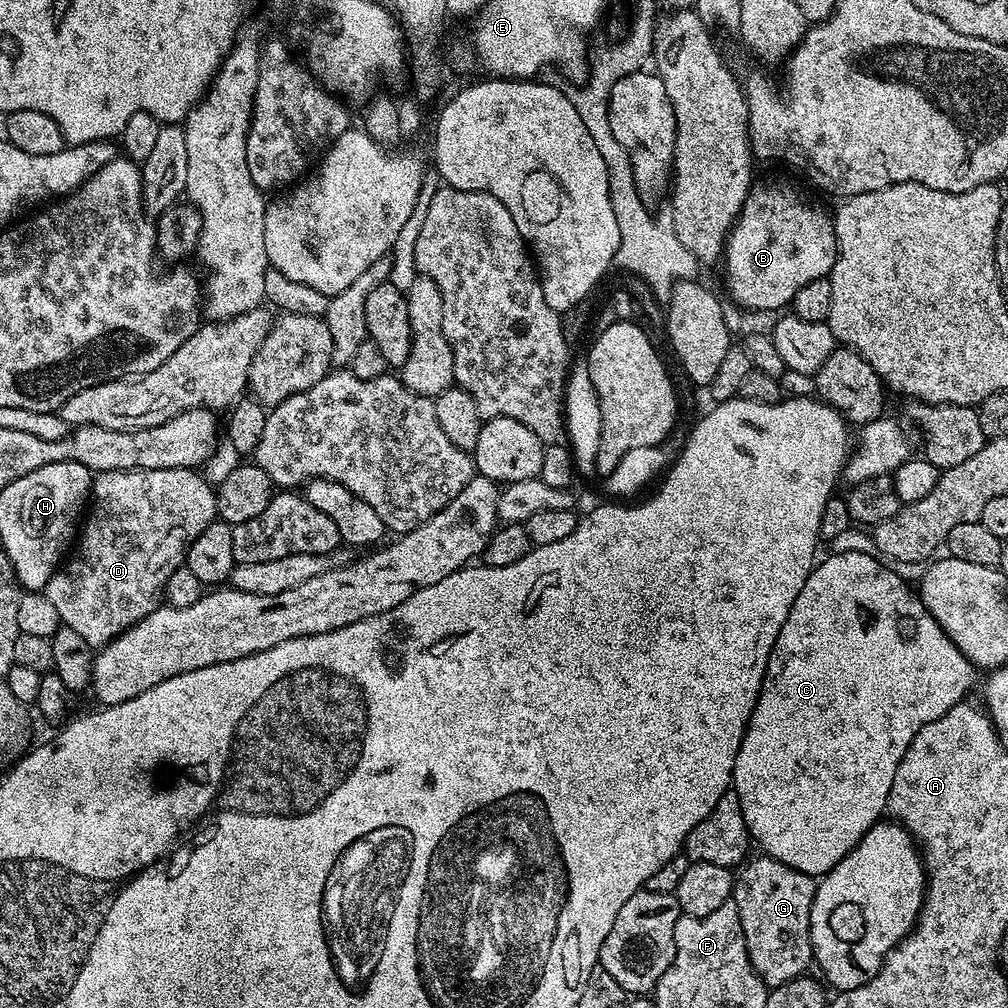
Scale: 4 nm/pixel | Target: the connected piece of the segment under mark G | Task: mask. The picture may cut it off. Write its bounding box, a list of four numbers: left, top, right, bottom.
[730,854,817,989]

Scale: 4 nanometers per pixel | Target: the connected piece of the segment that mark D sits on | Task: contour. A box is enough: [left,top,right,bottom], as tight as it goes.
[42,468,217,649]

